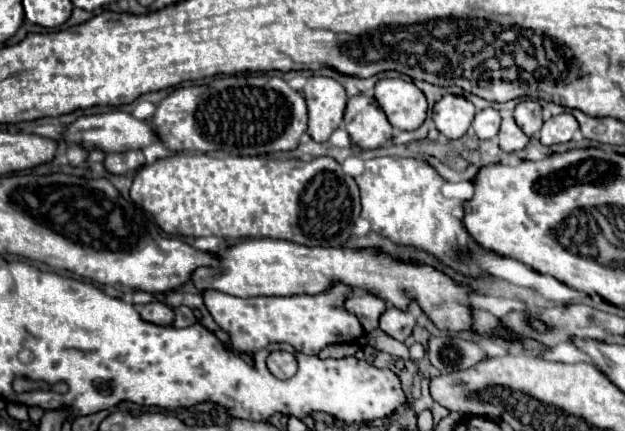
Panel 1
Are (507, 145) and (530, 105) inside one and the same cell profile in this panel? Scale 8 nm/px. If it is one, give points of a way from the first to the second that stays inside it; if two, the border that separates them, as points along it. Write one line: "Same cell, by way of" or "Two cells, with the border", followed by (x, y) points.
Two cells, with the border (513, 111), (513, 117), (516, 121), (516, 124), (518, 124), (518, 126), (524, 131), (524, 134), (527, 134), (529, 137), (531, 137)

